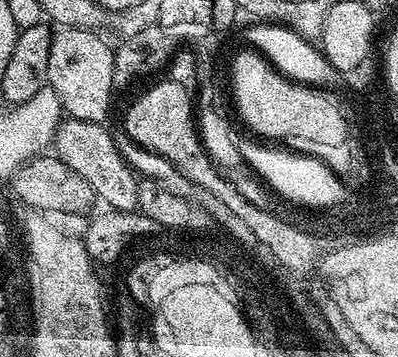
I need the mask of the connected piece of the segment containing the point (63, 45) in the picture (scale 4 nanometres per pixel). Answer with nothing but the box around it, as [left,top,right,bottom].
[46,29,116,123]

